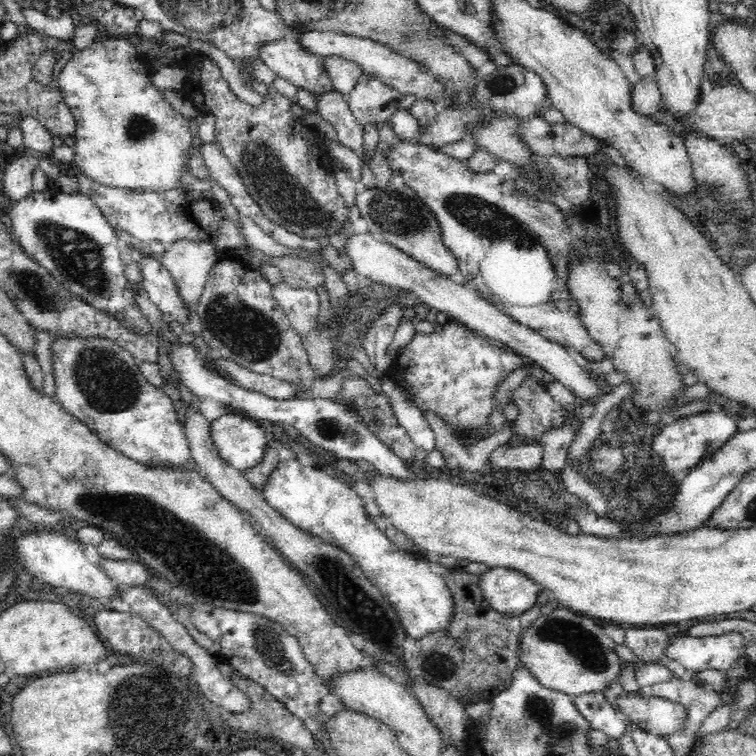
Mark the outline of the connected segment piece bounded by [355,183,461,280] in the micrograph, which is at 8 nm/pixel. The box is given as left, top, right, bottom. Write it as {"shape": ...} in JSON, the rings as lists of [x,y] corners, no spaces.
{"shape":[[[387,183],[366,188],[364,192],[356,194],[355,204],[361,217],[366,220],[370,234],[402,250],[410,256],[410,259],[416,260],[437,274],[461,280],[458,260],[444,244],[442,231],[434,218],[434,213],[430,212],[418,195],[411,192],[406,185],[394,186],[392,183]]]}

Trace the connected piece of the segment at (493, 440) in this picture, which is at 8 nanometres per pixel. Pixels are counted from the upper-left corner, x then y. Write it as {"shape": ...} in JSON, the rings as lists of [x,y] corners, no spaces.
{"shape":[[[424,412],[424,416],[434,429],[436,450],[443,456],[443,465],[448,470],[468,470],[486,472],[489,468],[488,456],[496,446],[510,440],[513,422],[506,422],[500,430],[473,443],[464,443],[460,436],[454,435],[451,428],[435,412]]]}

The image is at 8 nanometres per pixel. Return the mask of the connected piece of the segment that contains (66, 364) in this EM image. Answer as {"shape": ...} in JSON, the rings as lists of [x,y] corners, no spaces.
{"shape":[[[60,336],[54,340],[54,370],[56,370],[55,395],[64,410],[81,420],[106,446],[120,450],[126,458],[146,465],[184,465],[196,469],[190,458],[190,443],[184,425],[178,421],[170,396],[153,386],[141,373],[133,354],[105,336]]]}

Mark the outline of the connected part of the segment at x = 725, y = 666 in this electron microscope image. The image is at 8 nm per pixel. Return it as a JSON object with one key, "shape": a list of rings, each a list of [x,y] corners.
{"shape":[[[738,631],[723,635],[683,634],[670,640],[666,656],[680,662],[689,671],[721,670],[726,673],[740,656],[746,655],[746,641]]]}

